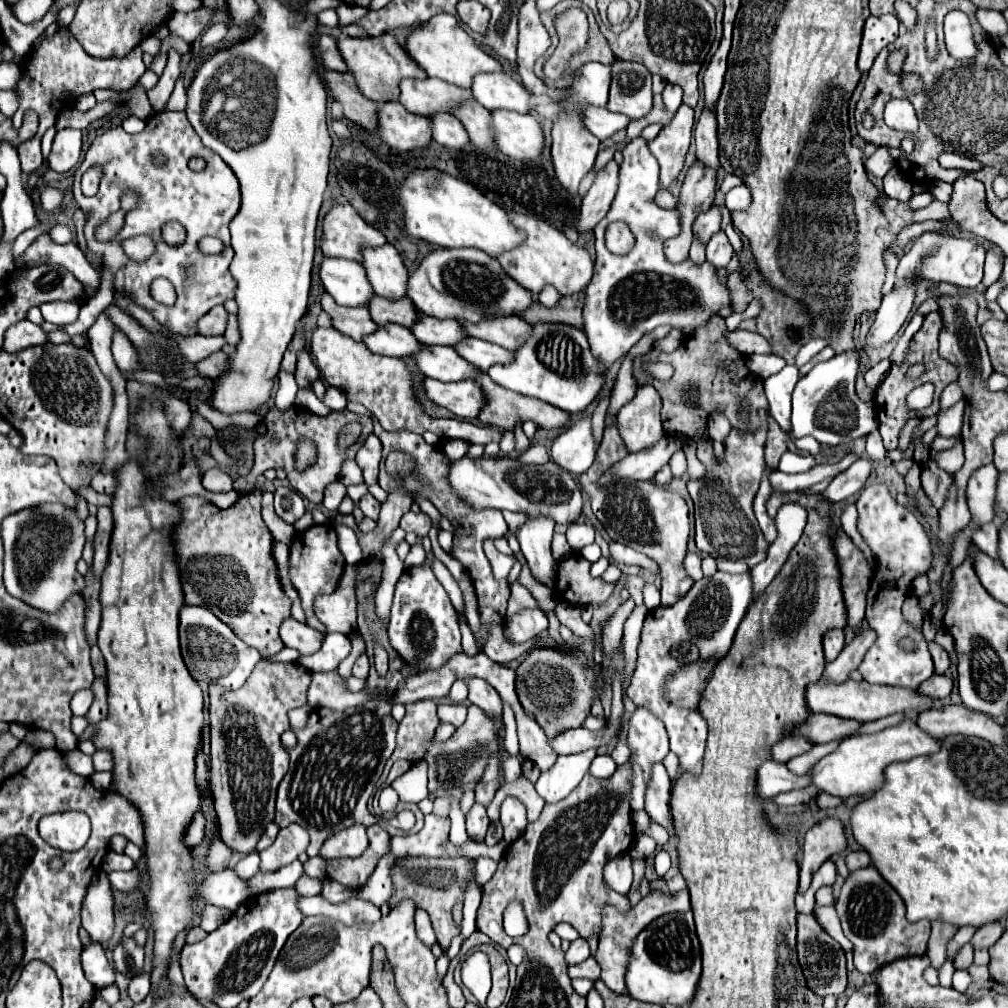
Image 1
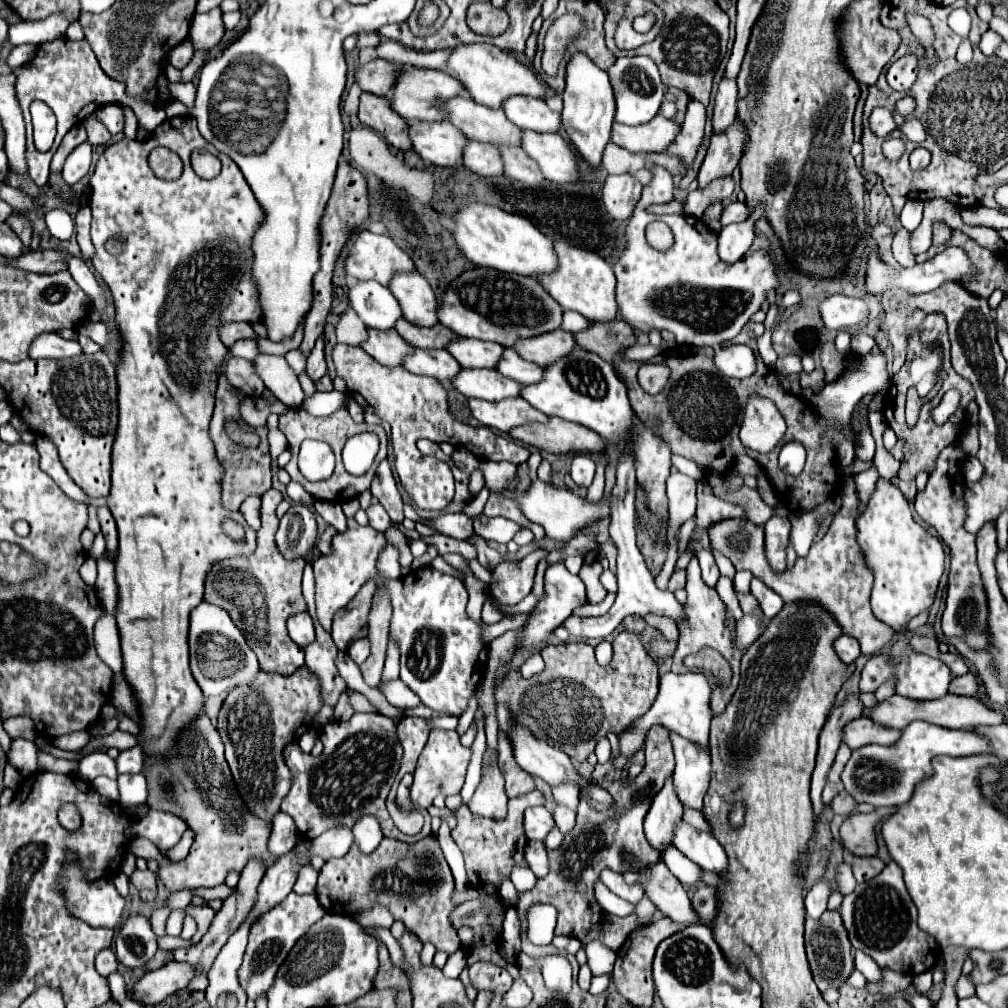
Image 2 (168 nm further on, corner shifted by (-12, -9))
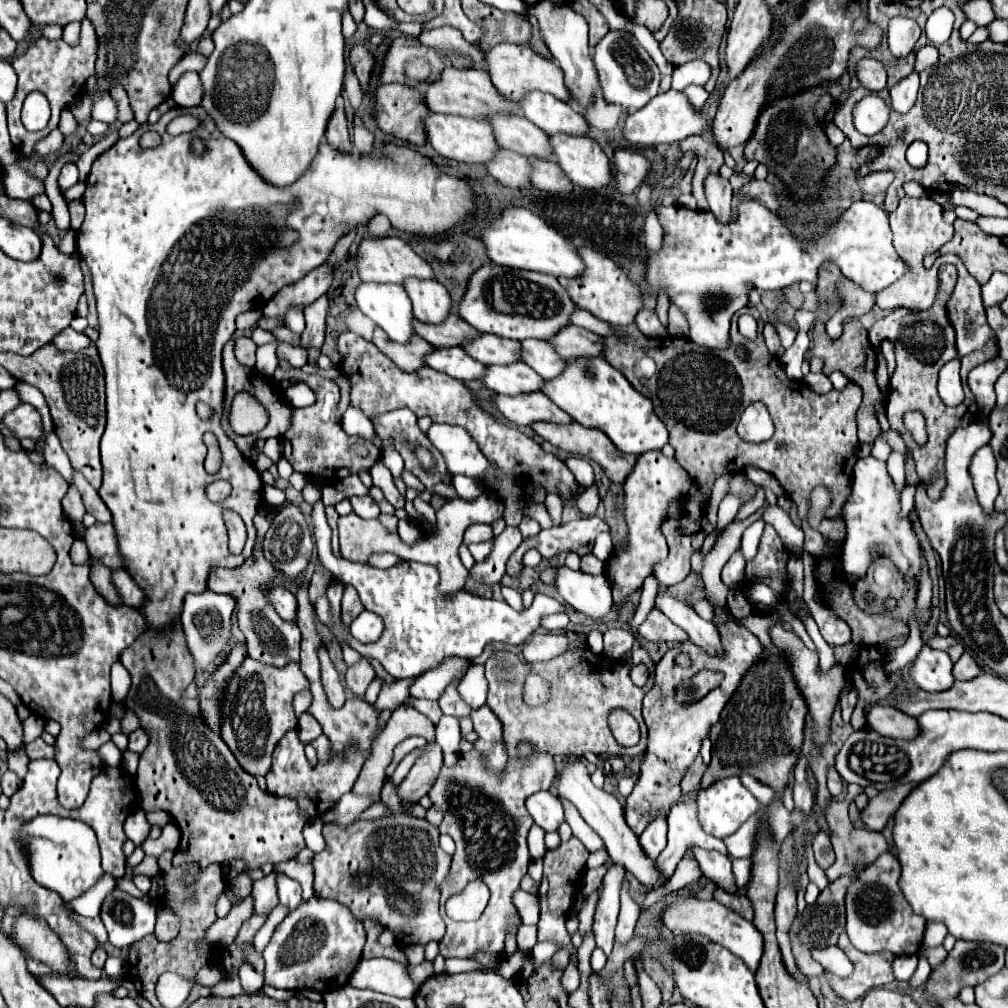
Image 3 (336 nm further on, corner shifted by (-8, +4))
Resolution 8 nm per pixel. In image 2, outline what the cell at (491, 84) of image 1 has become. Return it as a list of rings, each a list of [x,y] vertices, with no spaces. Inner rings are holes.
[[[511,95],[503,101],[503,111],[511,123],[521,129],[531,129],[537,133],[557,133],[561,125],[561,115],[551,111],[543,99],[527,95]]]

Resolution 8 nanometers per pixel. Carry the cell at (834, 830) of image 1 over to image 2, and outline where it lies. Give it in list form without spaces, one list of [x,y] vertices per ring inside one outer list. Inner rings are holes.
[[[879,807],[867,815],[849,815],[839,831],[839,841],[845,851],[855,857],[873,857],[877,853],[875,841],[875,825],[881,817],[895,813],[895,809]]]

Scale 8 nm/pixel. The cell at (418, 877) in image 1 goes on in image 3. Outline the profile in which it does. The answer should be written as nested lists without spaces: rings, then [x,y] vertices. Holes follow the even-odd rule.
[[[407,814],[387,816],[379,820],[357,820],[347,830],[335,824],[323,826],[325,850],[313,856],[315,870],[315,896],[331,898],[347,906],[357,920],[375,918],[383,928],[395,934],[395,944],[401,948],[411,944],[439,942],[445,934],[445,922],[439,914],[439,884],[445,880],[451,856],[439,846],[439,830],[425,818],[413,818]]]

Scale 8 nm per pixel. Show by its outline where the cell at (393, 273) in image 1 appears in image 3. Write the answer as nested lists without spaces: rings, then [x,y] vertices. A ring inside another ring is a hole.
[[[409,278],[405,290],[413,302],[413,314],[419,322],[439,324],[451,312],[451,296],[437,280]]]

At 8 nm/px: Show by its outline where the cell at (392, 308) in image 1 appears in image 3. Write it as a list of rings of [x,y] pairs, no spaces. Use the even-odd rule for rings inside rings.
[[[451,314],[443,324],[431,326],[423,322],[415,322],[415,332],[425,338],[435,348],[451,348],[451,346],[463,346],[467,340],[479,336],[475,328],[471,328],[465,320]]]

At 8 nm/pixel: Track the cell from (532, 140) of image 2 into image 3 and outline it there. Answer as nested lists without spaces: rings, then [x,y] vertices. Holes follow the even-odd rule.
[[[555,134],[551,146],[555,162],[579,188],[601,190],[611,182],[611,162],[595,140]]]

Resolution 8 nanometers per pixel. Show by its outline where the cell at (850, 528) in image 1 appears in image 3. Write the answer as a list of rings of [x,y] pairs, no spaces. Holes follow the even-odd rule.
[[[875,440],[873,442],[873,450],[871,450],[871,456],[875,456],[877,460],[887,460],[891,454],[891,448],[883,442],[883,440]]]

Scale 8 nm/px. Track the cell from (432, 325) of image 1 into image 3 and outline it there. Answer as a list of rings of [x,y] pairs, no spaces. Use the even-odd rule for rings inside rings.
[[[481,334],[473,342],[463,344],[467,354],[485,366],[515,364],[521,360],[521,342],[499,338],[495,334]]]

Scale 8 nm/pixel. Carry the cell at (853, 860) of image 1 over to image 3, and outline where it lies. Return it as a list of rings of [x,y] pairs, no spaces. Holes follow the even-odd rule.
[[[829,800],[827,804],[827,810],[825,810],[825,818],[829,822],[829,828],[833,832],[833,850],[837,854],[837,860],[831,868],[825,870],[827,874],[827,880],[833,882],[837,880],[841,874],[851,874],[855,870],[861,870],[863,866],[869,866],[877,854],[883,854],[883,852],[891,852],[891,846],[887,844],[887,840],[883,838],[881,832],[869,832],[869,830],[863,830],[863,828],[855,828],[851,822],[849,822],[849,816],[847,816],[847,802],[837,802],[837,800]]]

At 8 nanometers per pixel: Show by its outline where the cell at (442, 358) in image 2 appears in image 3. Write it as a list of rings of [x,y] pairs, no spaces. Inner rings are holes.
[[[445,348],[445,350],[433,350],[427,356],[427,364],[439,372],[449,374],[457,380],[481,380],[487,366],[473,360],[463,348]]]

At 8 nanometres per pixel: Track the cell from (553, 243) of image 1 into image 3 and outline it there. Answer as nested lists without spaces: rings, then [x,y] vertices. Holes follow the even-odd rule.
[[[581,248],[579,250],[587,270],[579,278],[559,278],[563,288],[569,288],[571,282],[571,300],[583,308],[589,310],[595,318],[609,322],[611,326],[629,326],[635,322],[637,312],[643,308],[643,292],[641,288],[629,280],[629,276],[607,256],[591,250],[591,248]]]

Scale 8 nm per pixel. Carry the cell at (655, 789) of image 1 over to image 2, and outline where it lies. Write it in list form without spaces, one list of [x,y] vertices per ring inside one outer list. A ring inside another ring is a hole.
[[[679,819],[679,823],[675,823],[673,845],[685,857],[689,857],[693,863],[707,871],[721,873],[727,867],[725,849],[717,843],[717,839],[709,831],[695,829],[685,819]]]

